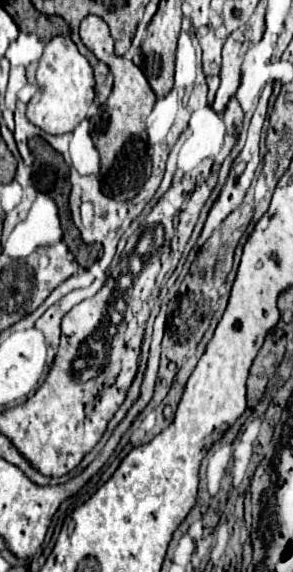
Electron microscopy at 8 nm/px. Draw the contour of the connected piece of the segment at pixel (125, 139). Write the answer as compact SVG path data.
M87 16L81 22L81 40L101 62L109 66L115 76L113 92L109 94L107 102L99 106L99 112L91 118L91 138L97 152L101 154L101 190L113 200L131 200L151 176L145 120L155 106L155 94L139 66L135 66L131 60L115 56L113 38L101 18Z

